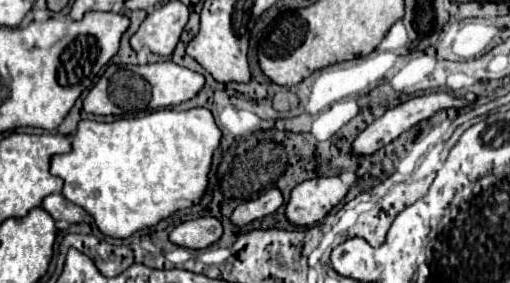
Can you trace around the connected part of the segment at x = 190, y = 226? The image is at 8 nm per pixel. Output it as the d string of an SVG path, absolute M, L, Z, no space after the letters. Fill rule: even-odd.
M198 217L192 221L184 221L170 233L172 243L188 249L210 247L220 237L222 237L222 223L216 217Z

